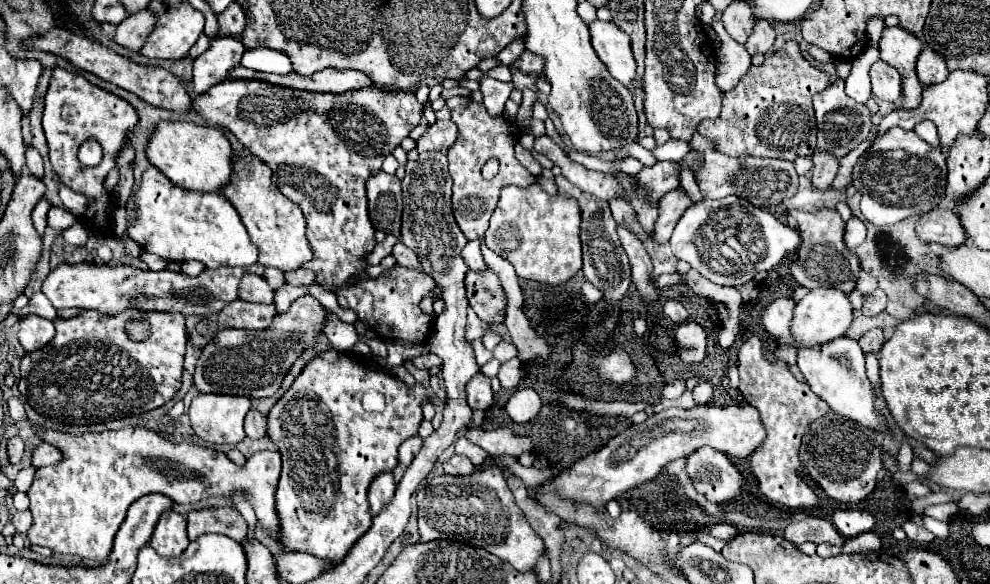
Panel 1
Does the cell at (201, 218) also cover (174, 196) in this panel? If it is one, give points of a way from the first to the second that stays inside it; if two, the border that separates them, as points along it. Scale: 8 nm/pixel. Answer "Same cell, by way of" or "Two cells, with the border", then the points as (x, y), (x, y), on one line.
Same cell, by way of (185, 210)

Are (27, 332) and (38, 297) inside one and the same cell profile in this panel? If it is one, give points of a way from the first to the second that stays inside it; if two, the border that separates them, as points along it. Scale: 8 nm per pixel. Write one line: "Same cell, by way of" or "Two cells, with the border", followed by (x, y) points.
Two cells, with the border (20, 319), (28, 315), (39, 315), (39, 317), (43, 317), (43, 319), (48, 319), (49, 321), (54, 322)

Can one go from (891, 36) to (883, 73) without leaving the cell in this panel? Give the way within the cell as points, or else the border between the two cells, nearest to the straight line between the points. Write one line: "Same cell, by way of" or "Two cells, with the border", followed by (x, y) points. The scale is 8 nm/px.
Two cells, with the border (880, 60), (888, 63), (888, 65), (892, 65), (892, 67), (895, 67), (900, 72), (903, 81), (903, 102), (901, 102), (900, 107)

